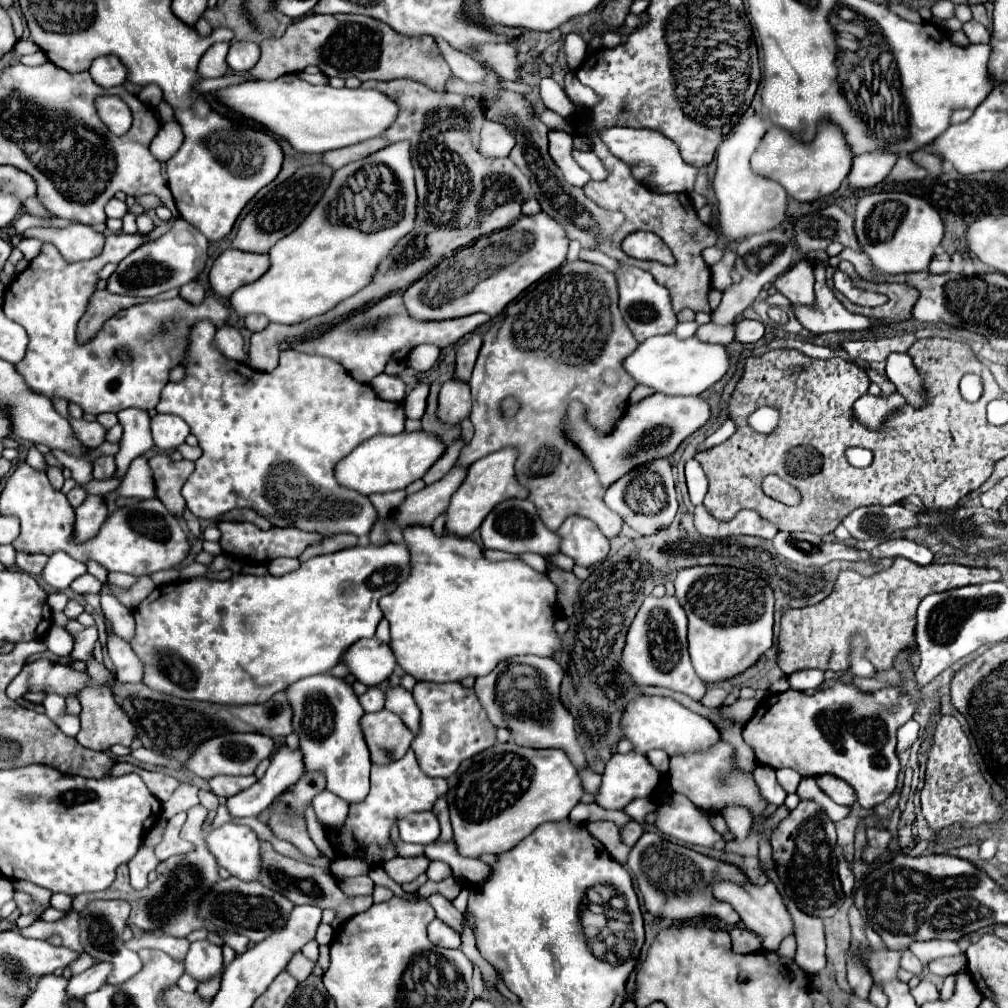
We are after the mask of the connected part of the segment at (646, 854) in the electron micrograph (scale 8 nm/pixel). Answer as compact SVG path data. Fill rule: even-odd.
M644 832L644 836L634 844L630 852L630 862L626 862L632 876L638 882L638 890L644 898L646 910L654 918L668 918L668 920L690 920L698 916L716 916L728 926L738 922L736 910L728 902L716 900L712 896L712 886L718 880L730 880L734 884L748 884L750 880L746 874L728 862L698 854L686 846L674 844L664 840L658 832Z

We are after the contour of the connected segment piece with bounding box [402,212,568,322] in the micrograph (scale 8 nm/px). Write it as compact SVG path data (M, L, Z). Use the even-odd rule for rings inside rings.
M540 212L538 216L522 216L518 222L506 228L502 236L514 236L514 240L522 240L522 236L530 236L530 248L514 260L514 264L438 264L420 280L410 284L410 288L402 294L404 306L414 320L450 320L462 318L474 312L484 312L490 316L498 316L520 292L540 280L544 274L556 270L568 252L568 238L562 232L562 226L554 224L550 216ZM474 272L494 272L486 280L480 280L474 286Z

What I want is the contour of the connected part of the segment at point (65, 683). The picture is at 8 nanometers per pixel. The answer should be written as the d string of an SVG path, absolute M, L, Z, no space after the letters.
M36 660L24 664L22 672L10 682L6 694L10 700L22 698L26 692L58 692L74 694L88 682L86 672L76 672L64 664L52 664L48 660Z

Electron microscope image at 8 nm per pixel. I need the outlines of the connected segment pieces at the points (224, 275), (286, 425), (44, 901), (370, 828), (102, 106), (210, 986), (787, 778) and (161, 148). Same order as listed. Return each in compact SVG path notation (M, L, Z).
M228 248L212 264L208 274L210 288L216 296L228 298L236 288L258 280L268 270L266 254L248 254Z
M198 320L190 328L188 350L184 356L186 376L180 382L168 382L162 390L156 412L176 414L198 438L202 456L196 470L182 488L188 510L204 520L216 520L232 508L252 508L272 526L294 526L306 532L356 534L366 536L378 518L370 500L354 490L342 488L334 480L334 464L352 452L360 442L376 434L404 432L404 408L382 400L366 384L356 382L334 360L310 356L298 350L284 350L280 364L272 372L258 372L246 364L224 358L214 350L216 326L210 320Z
M18 880L18 882L12 882L14 884L14 888L16 890L24 890L24 892L28 892L40 906L50 906L50 896L52 896L52 892L50 890L46 890L46 888L42 888L42 886L36 886L36 884L30 884L30 882L22 882L22 880Z
M412 750L406 752L404 758L392 762L392 764L372 764L372 788L366 800L358 804L350 804L348 818L342 826L326 826L322 824L326 832L326 840L332 844L332 836L336 850L342 846L342 856L346 858L360 858L368 866L384 864L392 858L396 858L396 848L392 842L388 842L388 834L396 822L406 818L410 812L422 812L432 810L436 800L446 796L448 784L444 778L430 778L426 776L416 762L416 756Z
M104 96L104 98L96 100L96 108L98 108L102 122L106 122L106 126L110 130L114 130L116 134L124 134L130 128L130 122L132 122L130 110L128 110L128 106L124 106L122 100Z
M216 976L214 980L206 982L206 984L200 984L196 994L202 998L202 1000L208 1000L208 998L214 998L216 992L218 992L218 982L220 982L220 976Z
M780 768L780 770L776 770L776 780L786 790L786 794L792 794L792 792L796 792L796 786L798 786L800 776L792 768Z
M168 122L168 124L162 124L160 132L156 134L156 138L150 144L150 150L160 162L168 162L176 154L176 150L180 148L180 144L182 144L180 124Z

